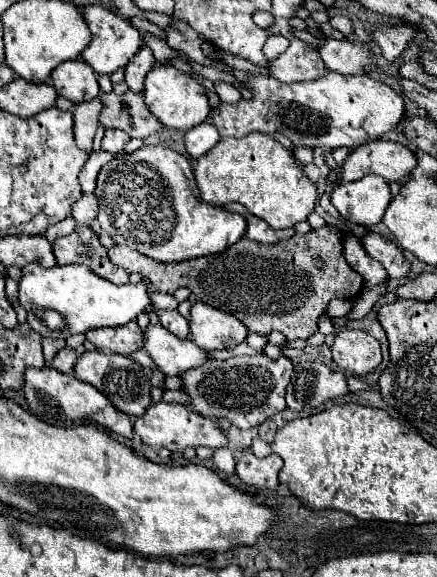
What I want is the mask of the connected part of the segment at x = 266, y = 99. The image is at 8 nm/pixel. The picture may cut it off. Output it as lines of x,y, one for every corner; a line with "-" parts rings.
257,73
245,83
253,93
251,101
241,99
235,105
221,103
219,111
211,113
213,125
219,129
221,137
245,137
259,131
281,133
295,145
355,149
395,129
403,119
403,99
389,85
379,83
369,75
327,73
315,81
281,83

